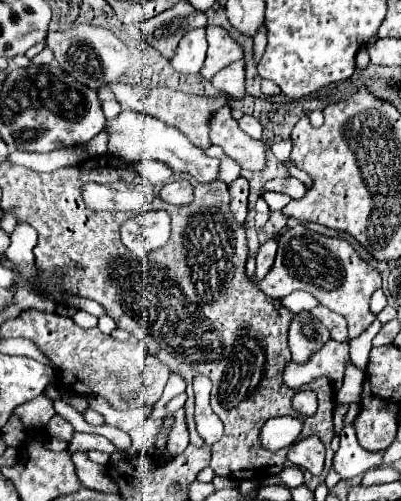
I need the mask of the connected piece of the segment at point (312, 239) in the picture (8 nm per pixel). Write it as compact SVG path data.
M303 225L291 227L279 237L273 271L269 271L265 279L257 281L257 289L265 291L273 299L283 299L297 289L311 293L321 305L347 319L349 339L359 337L375 321L375 315L369 311L369 299L379 287L379 271L365 263L345 239L331 239L321 233L313 233Z

